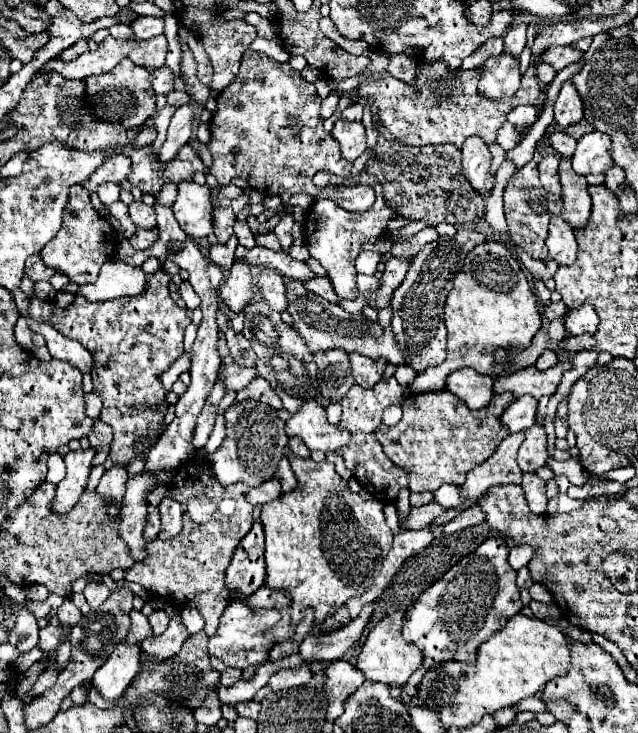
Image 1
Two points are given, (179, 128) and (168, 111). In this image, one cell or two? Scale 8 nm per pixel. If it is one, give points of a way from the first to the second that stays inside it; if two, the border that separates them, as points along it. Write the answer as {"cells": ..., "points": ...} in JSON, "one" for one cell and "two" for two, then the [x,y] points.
{"cells":"two","points":[[158,155],[163,142],[166,140],[171,118],[177,111],[177,108]]}

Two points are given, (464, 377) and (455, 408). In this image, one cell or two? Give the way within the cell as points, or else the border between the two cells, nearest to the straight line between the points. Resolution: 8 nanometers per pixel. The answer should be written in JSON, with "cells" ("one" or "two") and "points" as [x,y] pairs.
{"cells":"two","points":[[446,387],[455,396],[463,400],[471,410],[484,410],[487,408],[494,393]]}

